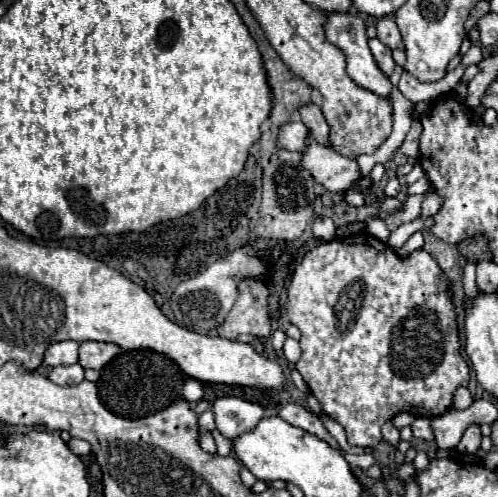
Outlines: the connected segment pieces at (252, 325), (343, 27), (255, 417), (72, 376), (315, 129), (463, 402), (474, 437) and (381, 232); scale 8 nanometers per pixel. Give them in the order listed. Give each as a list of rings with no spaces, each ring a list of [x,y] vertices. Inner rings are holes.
[[[256,280],[240,282],[240,296],[224,324],[218,326],[218,334],[228,340],[236,340],[240,334],[254,334],[266,340],[270,332],[266,284]]]
[[[346,12],[346,14],[328,14],[328,22],[326,22],[326,36],[332,44],[336,44],[344,54],[346,54],[346,72],[348,76],[362,88],[378,94],[378,96],[384,96],[384,98],[390,98],[392,96],[392,90],[394,90],[394,84],[390,82],[390,78],[378,68],[376,60],[372,58],[372,52],[368,48],[368,36],[366,36],[366,24],[362,18],[358,18],[358,14],[354,12]]]
[[[218,398],[212,402],[212,412],[216,420],[216,428],[228,440],[252,430],[256,422],[262,418],[262,406],[240,400],[240,398]]]
[[[79,363],[72,364],[72,366],[56,366],[50,370],[48,378],[60,386],[80,384],[84,380],[84,368]]]
[[[308,102],[304,106],[300,106],[300,116],[302,116],[302,122],[308,126],[312,138],[318,142],[318,144],[324,144],[328,146],[328,124],[320,112],[320,106],[314,104],[314,102]]]
[[[460,386],[460,388],[454,392],[454,404],[452,404],[452,408],[456,408],[456,410],[466,410],[466,408],[470,408],[472,402],[474,402],[474,400],[472,400],[470,390],[464,388],[464,386]]]
[[[470,426],[470,428],[464,432],[458,448],[460,448],[462,452],[466,452],[466,454],[476,454],[476,450],[480,448],[480,440],[482,440],[480,428],[478,428],[478,426]]]
[[[374,218],[374,220],[368,222],[368,232],[372,236],[376,236],[380,242],[386,242],[388,240],[388,234],[390,234],[390,230],[386,228],[386,224],[380,218]]]

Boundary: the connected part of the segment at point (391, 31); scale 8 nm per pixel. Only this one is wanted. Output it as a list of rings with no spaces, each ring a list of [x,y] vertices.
[[[384,16],[378,20],[378,40],[384,42],[388,48],[400,48],[402,40],[400,40],[400,32],[398,26],[394,22],[394,16]]]

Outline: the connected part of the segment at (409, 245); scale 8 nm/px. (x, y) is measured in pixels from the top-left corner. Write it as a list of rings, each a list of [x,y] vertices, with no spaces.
[[[416,232],[416,234],[412,234],[412,236],[406,240],[406,244],[398,250],[398,256],[400,256],[400,258],[406,258],[406,256],[410,256],[414,250],[420,250],[422,244],[424,244],[422,232]]]

